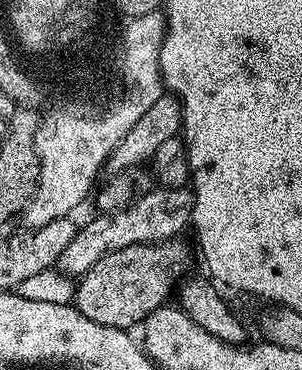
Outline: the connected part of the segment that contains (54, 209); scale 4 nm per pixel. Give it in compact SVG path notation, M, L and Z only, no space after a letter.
M156 16L142 17L130 25L127 38L129 72L130 81L135 83L135 90L128 95L122 109L99 122L98 101L70 103L64 109L56 111L46 121L46 125L38 130L40 175L34 198L26 204L24 214L26 229L39 229L52 223L52 219L70 217L73 209L86 196L88 198L91 196L98 172L109 162L110 153L116 151L116 147L120 147L120 139L124 139L124 135L136 127L136 119L140 119L140 115L144 115L144 111L148 111L148 107L152 107L156 99L164 96L160 51L165 34L166 26Z

